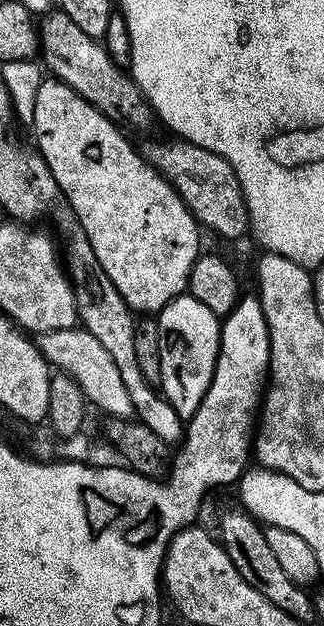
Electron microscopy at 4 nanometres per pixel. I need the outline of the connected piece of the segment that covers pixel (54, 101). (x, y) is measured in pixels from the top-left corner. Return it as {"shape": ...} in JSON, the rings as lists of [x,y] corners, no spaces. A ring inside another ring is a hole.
{"shape":[[[44,80],[37,88],[37,108],[30,125],[39,137],[39,155],[53,172],[53,180],[57,180],[67,203],[78,216],[81,228],[85,228],[85,236],[89,236],[89,244],[93,244],[101,268],[105,268],[105,276],[113,280],[128,308],[151,316],[184,293],[193,264],[201,253],[201,227],[179,193],[153,169],[137,146],[135,150],[134,144],[122,134],[124,131],[73,92],[73,88],[58,80]]]}

